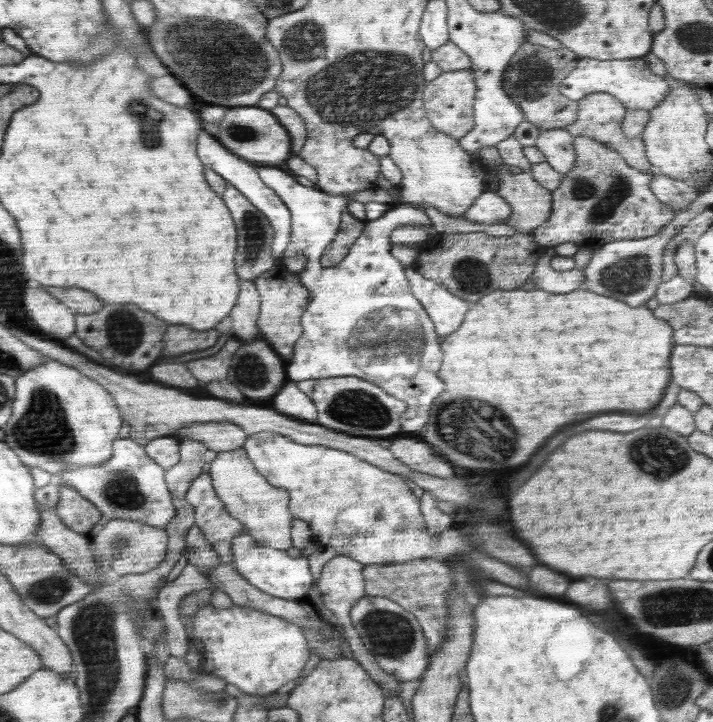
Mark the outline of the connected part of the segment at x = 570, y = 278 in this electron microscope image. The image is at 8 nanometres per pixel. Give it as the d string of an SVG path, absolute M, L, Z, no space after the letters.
M547 247L538 259L536 268L531 274L535 288L548 290L552 294L566 294L566 292L580 288L585 281L585 274L582 269L574 268L566 272L554 270L550 263L555 255L553 247Z

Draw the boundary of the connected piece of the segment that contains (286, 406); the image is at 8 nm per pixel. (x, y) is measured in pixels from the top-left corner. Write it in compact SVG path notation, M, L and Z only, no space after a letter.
M286 378L282 388L273 397L274 408L280 414L314 422L317 412L314 404L312 404L312 399L298 390L296 386L295 381Z

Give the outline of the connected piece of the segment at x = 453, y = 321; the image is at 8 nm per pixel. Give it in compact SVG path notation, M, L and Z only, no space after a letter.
M414 266L405 267L405 275L413 295L434 323L436 334L448 336L456 332L470 308L470 303L454 296L443 284L424 278Z

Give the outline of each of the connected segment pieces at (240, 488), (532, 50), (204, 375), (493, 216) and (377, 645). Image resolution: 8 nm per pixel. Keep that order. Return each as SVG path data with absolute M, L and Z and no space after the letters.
M243 447L224 452L211 453L210 461L207 464L205 472L210 475L216 496L224 503L227 511L242 525L245 526L245 532L259 545L274 548L275 550L287 551L292 547L291 526L292 518L289 511L289 494L285 488L272 486L252 464L247 457Z
M524 43L510 59L502 84L512 102L520 106L526 121L533 122L541 131L553 128L565 128L577 119L578 104L568 100L559 91L566 76L578 66L581 58L574 52L562 49L548 49L546 46Z
M233 335L216 354L206 358L188 361L185 365L197 380L202 380L205 383L224 380L227 378L231 358L240 345L241 341Z
M483 192L466 210L463 218L482 224L505 223L511 215L511 206L493 192Z
M364 595L349 610L350 620L364 648L382 670L399 681L419 681L428 667L429 653L423 630L417 618L393 600Z

